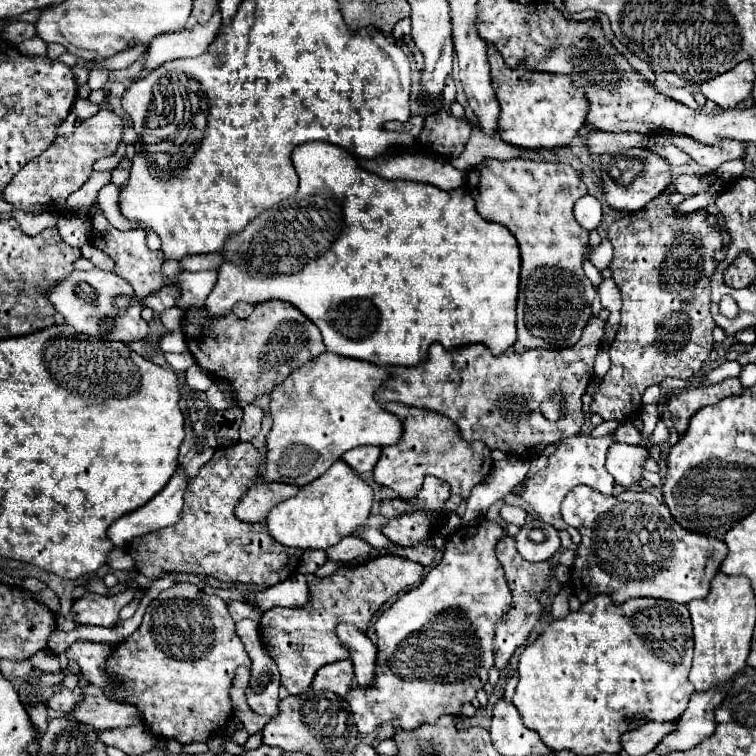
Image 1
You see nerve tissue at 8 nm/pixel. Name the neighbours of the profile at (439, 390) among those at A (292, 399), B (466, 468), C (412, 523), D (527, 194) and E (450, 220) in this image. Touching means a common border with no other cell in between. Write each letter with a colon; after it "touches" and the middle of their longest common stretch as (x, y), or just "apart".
A: touches (380, 385)
B: touches (442, 415)
C: apart
D: touches (554, 349)
E: touches (450, 350)

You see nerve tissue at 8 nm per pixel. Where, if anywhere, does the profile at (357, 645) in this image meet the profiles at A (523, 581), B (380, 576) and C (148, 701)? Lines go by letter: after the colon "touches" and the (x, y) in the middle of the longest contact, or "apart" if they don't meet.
A: apart
B: touches (338, 637)
C: apart

